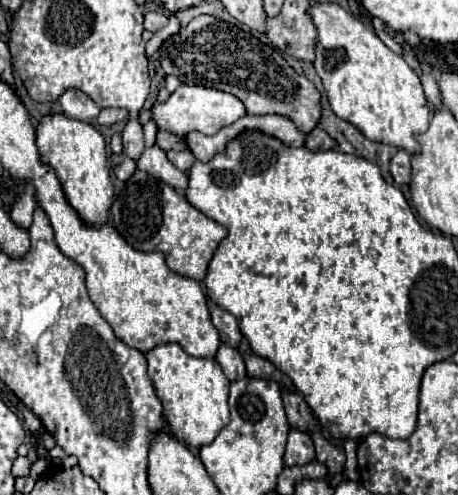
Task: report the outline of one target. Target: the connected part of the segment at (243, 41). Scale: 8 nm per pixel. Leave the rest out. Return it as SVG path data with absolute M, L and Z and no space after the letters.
M197 16L161 44L159 64L165 74L177 76L181 84L207 86L237 96L245 104L247 114L287 116L299 130L311 132L321 118L317 88L303 74L297 74L279 50L255 40L259 38L231 22Z

